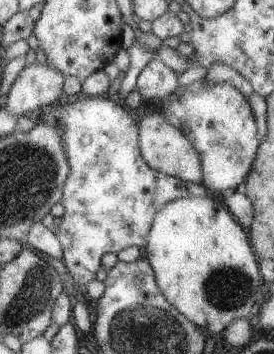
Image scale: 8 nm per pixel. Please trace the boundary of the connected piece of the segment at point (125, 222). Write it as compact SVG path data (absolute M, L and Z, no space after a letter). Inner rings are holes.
M100 97L76 101L66 104L50 117L54 123L62 127L62 142L65 148L68 176L59 203L64 212L60 224L52 228L63 252L63 264L68 270L70 278L78 287L84 287L94 279L100 257L106 252L115 254L125 246L136 245L139 249L145 247L149 228L154 213L166 203L176 199L183 199L190 195L186 191L186 183L179 178L151 169L141 157L138 144L138 127L134 115L110 101Z

